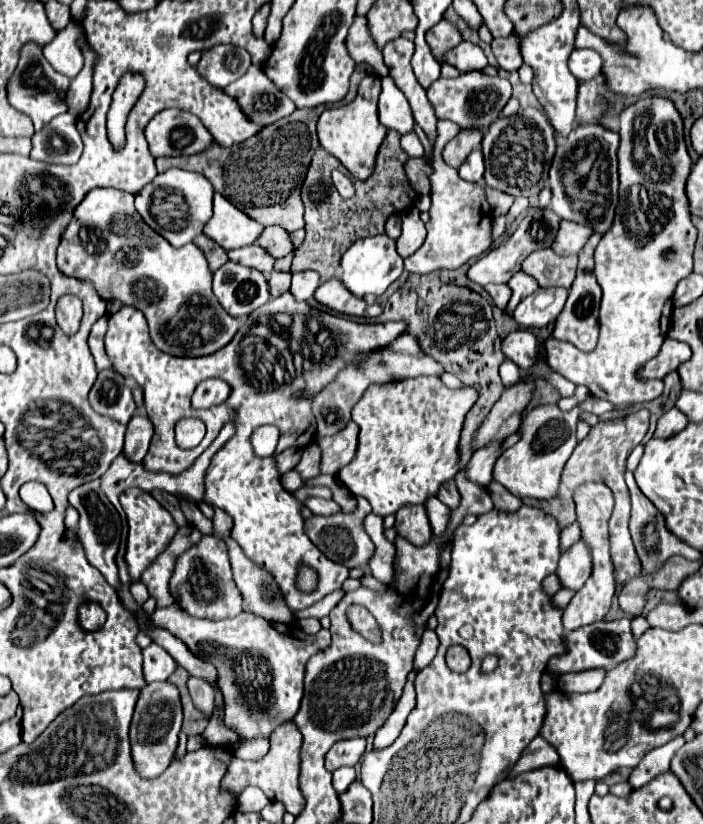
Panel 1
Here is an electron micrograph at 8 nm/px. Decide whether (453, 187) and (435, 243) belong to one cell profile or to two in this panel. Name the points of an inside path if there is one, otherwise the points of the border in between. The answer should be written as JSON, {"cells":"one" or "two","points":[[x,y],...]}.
{"cells":"one","points":[[444,214]]}

